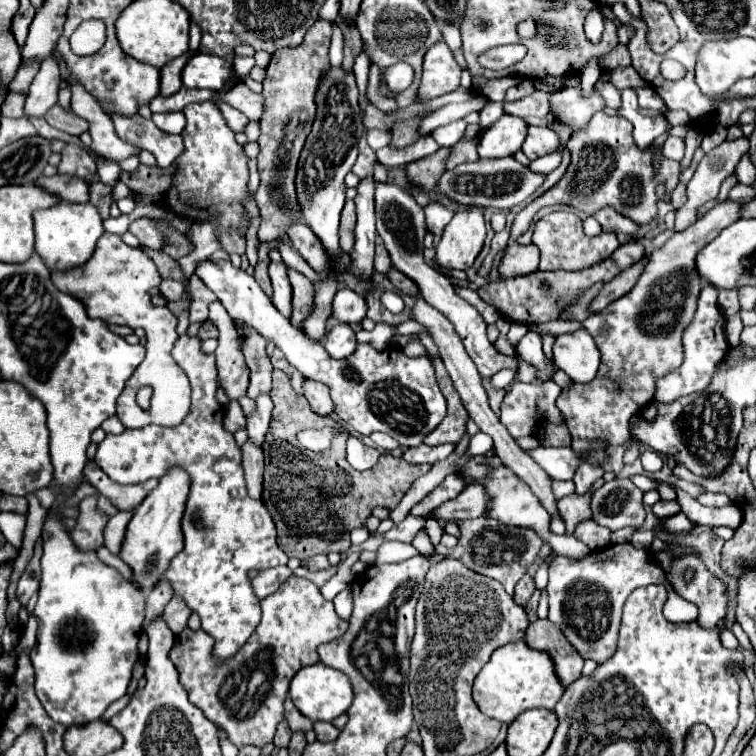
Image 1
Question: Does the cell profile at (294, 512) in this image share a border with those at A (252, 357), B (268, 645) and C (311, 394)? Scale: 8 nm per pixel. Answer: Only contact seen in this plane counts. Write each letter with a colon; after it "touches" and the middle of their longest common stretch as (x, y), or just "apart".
A: touches (272, 381)
B: apart
C: touches (311, 405)

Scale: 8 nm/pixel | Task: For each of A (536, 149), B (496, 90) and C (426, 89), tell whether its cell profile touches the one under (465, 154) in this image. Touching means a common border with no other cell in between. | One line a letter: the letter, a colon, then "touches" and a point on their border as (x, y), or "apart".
A: apart
B: apart
C: apart

